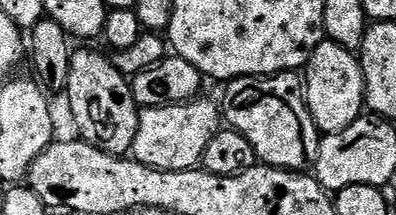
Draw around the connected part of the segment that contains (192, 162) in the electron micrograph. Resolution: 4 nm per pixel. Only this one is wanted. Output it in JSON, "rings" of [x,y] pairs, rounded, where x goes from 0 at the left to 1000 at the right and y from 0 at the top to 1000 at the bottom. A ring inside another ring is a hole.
{"rings":[[[495,456],[467,484],[419,484],[404,502],[364,502],[351,530],[346,642],[331,707],[338,740],[396,791],[477,791],[513,758],[518,679],[558,605],[558,502],[533,465]]]}

